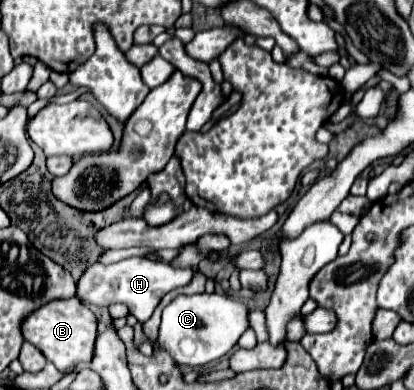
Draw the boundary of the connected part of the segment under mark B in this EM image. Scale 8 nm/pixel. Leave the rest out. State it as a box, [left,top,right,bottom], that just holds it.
[22,296,96,370]

